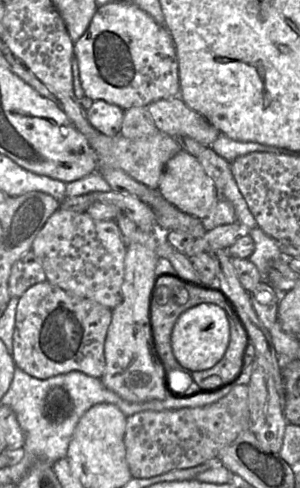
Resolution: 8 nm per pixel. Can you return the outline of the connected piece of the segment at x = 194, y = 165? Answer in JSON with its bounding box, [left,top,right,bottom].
[157,149,221,219]

